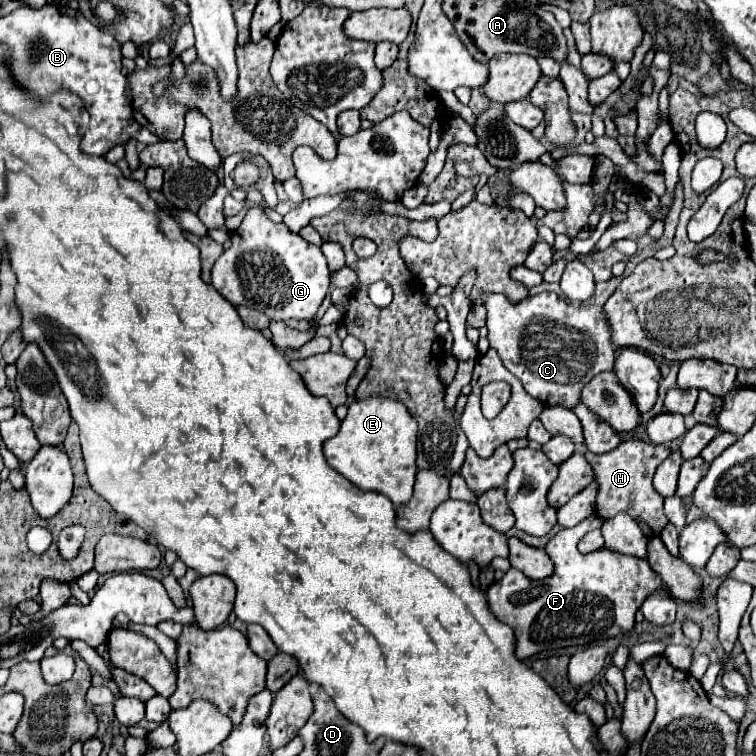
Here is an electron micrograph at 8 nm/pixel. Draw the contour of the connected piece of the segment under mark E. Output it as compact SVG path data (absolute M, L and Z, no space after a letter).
M354 400L338 434L324 442L324 456L334 470L338 470L358 488L378 490L398 508L412 498L414 476L418 472L416 428L416 420L410 416L406 406L398 404L396 400Z

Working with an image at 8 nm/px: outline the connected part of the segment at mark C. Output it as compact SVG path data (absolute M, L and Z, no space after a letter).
M542 292L520 302L510 302L504 294L480 294L486 308L486 328L490 348L498 352L504 366L522 382L528 394L546 406L572 408L580 400L580 390L596 374L612 370L614 346L610 344L606 316L600 306L570 304L556 292Z

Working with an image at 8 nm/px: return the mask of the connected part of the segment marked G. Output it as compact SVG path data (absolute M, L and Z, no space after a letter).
M260 208L248 210L230 240L230 248L212 268L212 286L226 300L234 306L262 310L270 320L310 320L316 316L330 286L328 262L318 246L290 232L284 224L274 224Z

